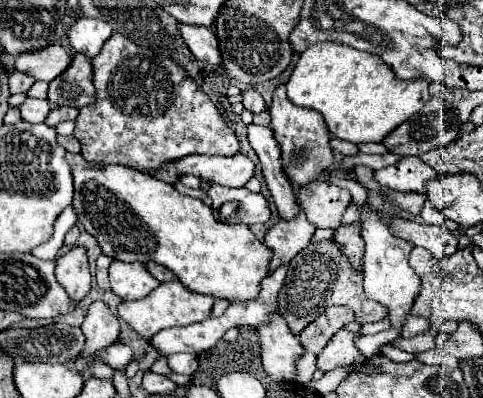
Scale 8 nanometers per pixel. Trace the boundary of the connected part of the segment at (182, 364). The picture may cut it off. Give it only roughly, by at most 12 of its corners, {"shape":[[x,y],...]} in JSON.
{"shape":[[169,354],[177,374],[191,376],[197,370],[195,354]]}

